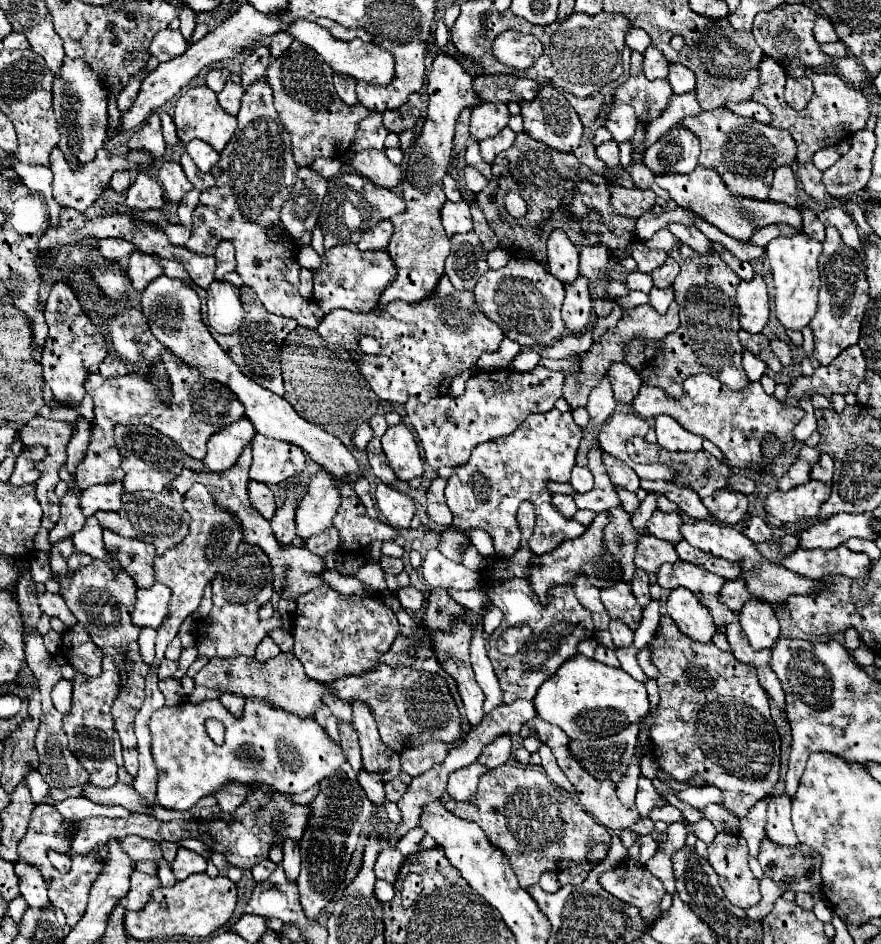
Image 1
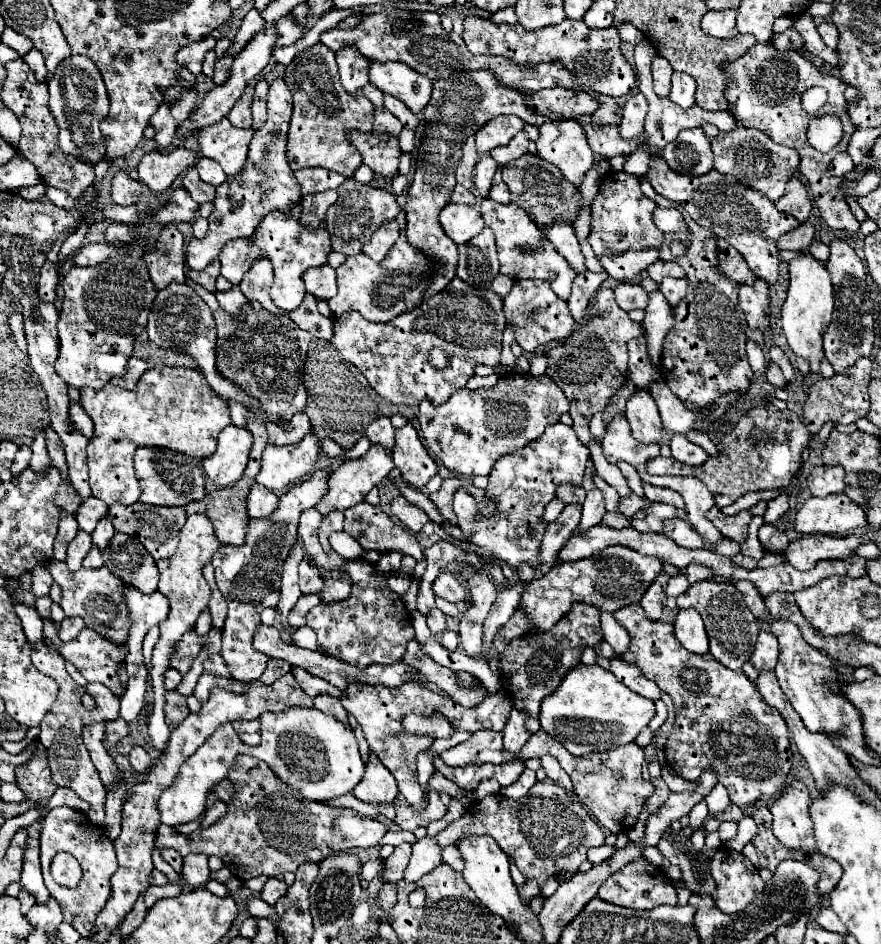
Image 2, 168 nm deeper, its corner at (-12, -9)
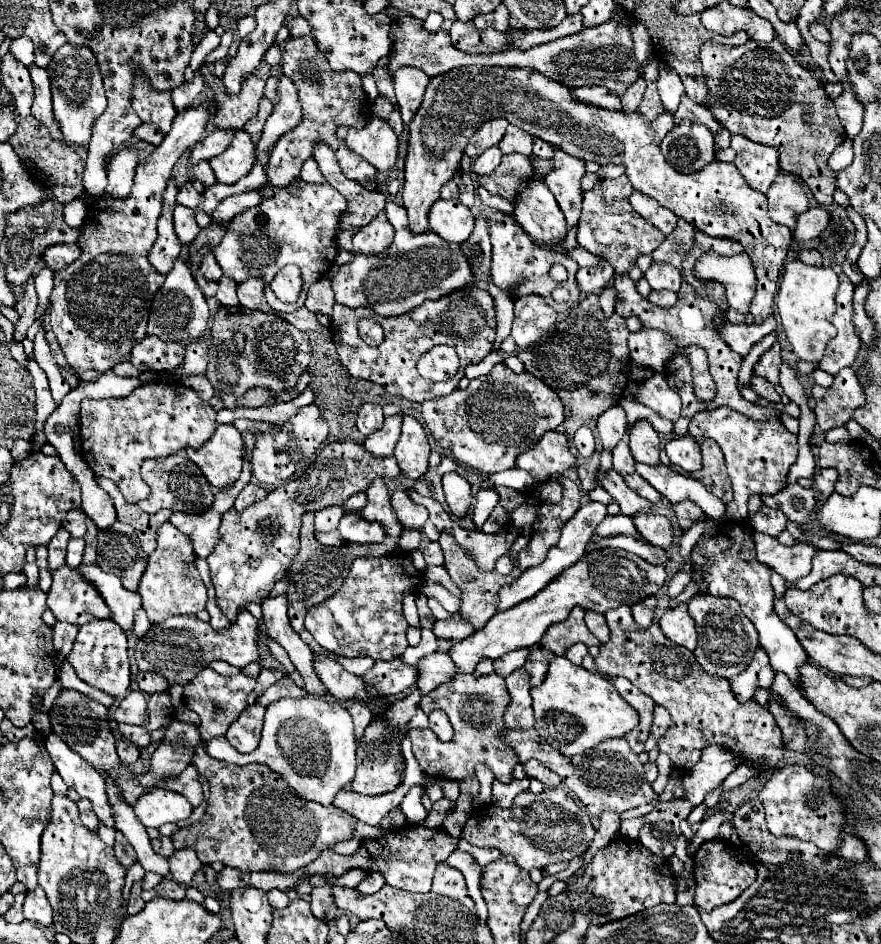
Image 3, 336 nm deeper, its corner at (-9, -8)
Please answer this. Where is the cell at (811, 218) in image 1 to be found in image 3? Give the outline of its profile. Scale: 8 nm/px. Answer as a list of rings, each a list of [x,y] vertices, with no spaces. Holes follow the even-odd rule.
[[[803,248],[797,258],[799,258],[801,262],[805,262],[805,264],[811,264],[811,266],[821,266],[821,262],[823,262],[819,250],[811,250],[811,248]]]

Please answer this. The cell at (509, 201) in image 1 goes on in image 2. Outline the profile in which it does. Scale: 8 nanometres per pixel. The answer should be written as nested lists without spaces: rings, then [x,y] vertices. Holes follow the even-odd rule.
[[[492,199],[482,201],[480,213],[482,213],[486,225],[496,235],[500,273],[510,275],[516,281],[520,281],[520,279],[546,279],[546,281],[550,281],[552,291],[560,299],[568,301],[572,281],[574,281],[574,277],[578,273],[568,265],[568,261],[564,261],[564,257],[560,257],[560,253],[556,253],[556,249],[552,249],[552,243],[540,233],[540,229],[528,217],[528,213],[524,209],[520,209],[518,205],[514,205],[514,203],[500,205],[500,203],[492,201]],[[550,273],[556,273],[556,277],[550,279]]]

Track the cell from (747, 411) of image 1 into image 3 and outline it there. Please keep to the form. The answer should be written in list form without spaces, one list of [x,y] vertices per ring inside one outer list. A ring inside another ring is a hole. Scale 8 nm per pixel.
[[[653,374],[649,380],[645,380],[637,392],[637,400],[655,410],[659,416],[669,418],[671,422],[679,420],[679,408],[681,400],[677,392],[673,392],[665,380],[663,374]]]

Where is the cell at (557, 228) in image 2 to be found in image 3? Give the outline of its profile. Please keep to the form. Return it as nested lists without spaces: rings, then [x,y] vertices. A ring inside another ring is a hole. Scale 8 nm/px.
[[[535,174],[535,178],[529,180],[529,186],[519,192],[515,216],[533,240],[549,248],[561,246],[567,236],[565,216],[539,174]]]

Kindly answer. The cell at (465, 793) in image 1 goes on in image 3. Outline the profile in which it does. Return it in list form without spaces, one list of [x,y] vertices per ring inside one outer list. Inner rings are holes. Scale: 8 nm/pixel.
[[[455,674],[455,678],[447,684],[437,686],[429,694],[421,698],[423,708],[441,708],[447,712],[453,724],[453,740],[439,742],[433,730],[415,728],[411,730],[413,754],[425,774],[437,780],[463,780],[467,776],[475,776],[475,766],[485,764],[499,782],[513,780],[513,768],[519,764],[517,754],[511,748],[505,748],[505,742],[499,738],[499,730],[505,728],[503,712],[509,704],[509,694],[505,688],[505,678],[497,674],[489,676],[473,676],[473,674]]]

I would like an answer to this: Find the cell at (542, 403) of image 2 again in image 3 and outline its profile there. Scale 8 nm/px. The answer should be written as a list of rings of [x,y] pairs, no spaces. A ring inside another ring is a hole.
[[[497,364],[491,374],[471,380],[467,390],[453,390],[449,396],[423,402],[423,420],[435,442],[455,462],[479,474],[495,474],[515,466],[515,458],[541,440],[547,430],[563,422],[559,396],[533,374],[515,374]],[[501,440],[501,442],[495,442]]]

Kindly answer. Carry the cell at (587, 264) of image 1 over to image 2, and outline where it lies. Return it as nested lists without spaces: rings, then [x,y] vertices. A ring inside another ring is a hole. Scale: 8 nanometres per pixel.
[[[610,171],[602,177],[598,195],[592,201],[592,231],[588,235],[588,243],[592,245],[596,257],[600,255],[618,255],[622,251],[640,249],[640,241],[643,248],[660,247],[664,241],[664,233],[654,225],[652,211],[656,209],[656,203],[642,195],[640,191],[640,179],[628,173]]]

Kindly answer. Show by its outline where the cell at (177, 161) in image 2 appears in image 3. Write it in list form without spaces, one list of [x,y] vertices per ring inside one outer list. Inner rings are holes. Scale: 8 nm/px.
[[[215,130],[211,136],[203,138],[199,144],[195,144],[191,148],[191,154],[189,154],[189,160],[187,160],[189,166],[195,166],[201,160],[211,160],[213,156],[221,154],[227,148],[231,136],[233,136],[233,130]]]

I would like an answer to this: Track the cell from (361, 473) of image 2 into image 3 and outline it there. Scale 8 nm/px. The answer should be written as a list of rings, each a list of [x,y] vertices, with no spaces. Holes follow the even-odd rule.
[[[399,414],[399,416],[385,418],[383,428],[365,438],[363,448],[365,448],[369,454],[377,456],[377,458],[387,458],[387,456],[391,456],[397,440],[399,440],[399,434],[401,434],[401,420],[403,420],[401,414]]]

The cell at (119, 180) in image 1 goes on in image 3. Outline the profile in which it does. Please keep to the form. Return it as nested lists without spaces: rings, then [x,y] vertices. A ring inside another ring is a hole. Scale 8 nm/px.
[[[121,150],[107,162],[109,186],[105,194],[113,198],[127,198],[133,188],[133,176],[137,168],[137,154],[133,150]]]

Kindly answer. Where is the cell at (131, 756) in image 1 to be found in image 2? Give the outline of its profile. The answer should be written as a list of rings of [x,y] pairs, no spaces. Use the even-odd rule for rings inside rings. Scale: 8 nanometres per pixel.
[[[134,747],[130,751],[130,765],[136,769],[136,773],[146,773],[152,765],[152,759],[142,747]]]

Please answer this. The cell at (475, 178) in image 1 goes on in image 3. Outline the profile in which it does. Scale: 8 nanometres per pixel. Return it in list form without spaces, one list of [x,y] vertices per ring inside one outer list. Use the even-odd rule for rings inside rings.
[[[497,146],[485,150],[485,152],[473,162],[473,172],[479,174],[479,176],[487,176],[487,174],[491,174],[491,172],[499,166],[501,156],[503,156],[503,154],[501,154],[501,150],[499,150]]]

